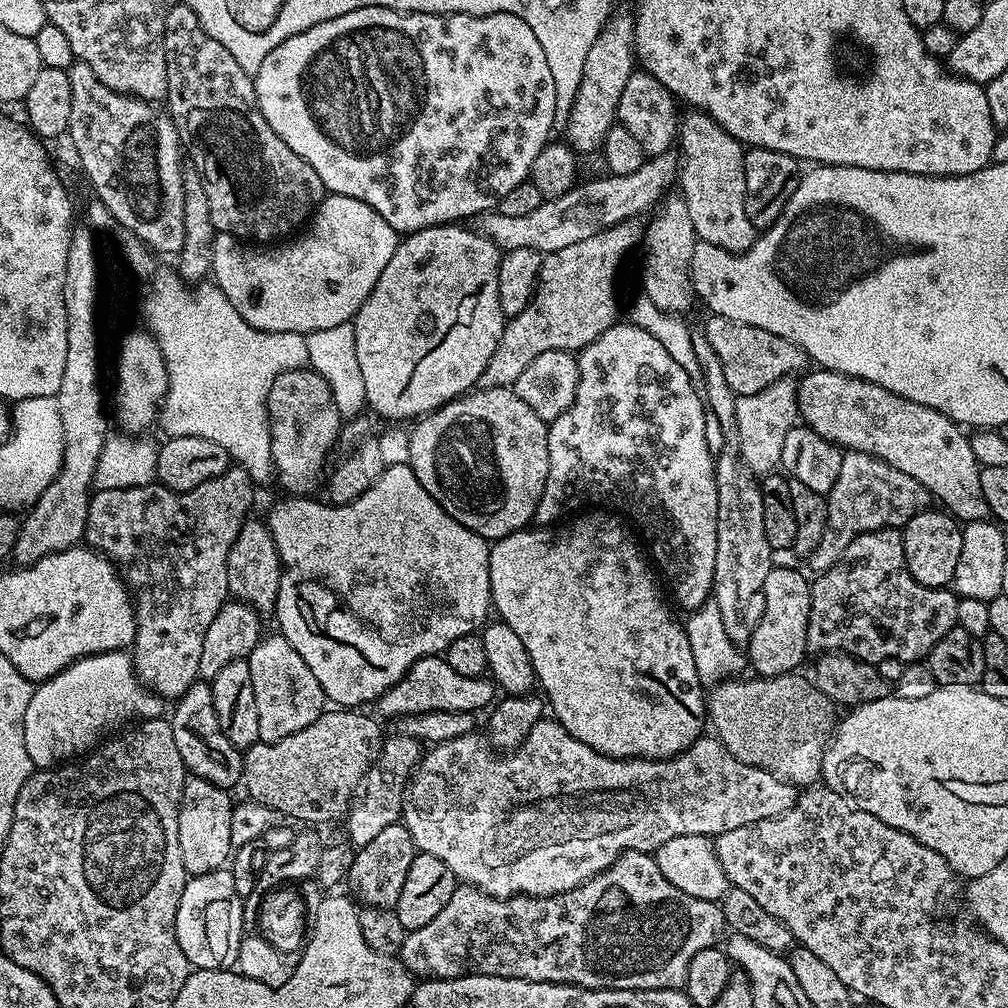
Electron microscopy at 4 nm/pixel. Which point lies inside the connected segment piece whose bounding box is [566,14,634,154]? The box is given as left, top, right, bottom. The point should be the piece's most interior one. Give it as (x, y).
(608, 67)

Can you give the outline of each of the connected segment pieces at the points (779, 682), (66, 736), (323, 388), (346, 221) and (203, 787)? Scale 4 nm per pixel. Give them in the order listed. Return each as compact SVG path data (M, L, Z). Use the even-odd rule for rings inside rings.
M800 675L726 680L711 689L706 712L732 760L766 770L793 786L812 786L821 779L824 749L838 723L838 708L809 677Z
M127 651L101 652L98 656L86 656L52 679L43 681L33 691L24 715L26 754L30 754L37 769L55 768L61 762L83 757L89 750L95 749L113 731L111 728L115 724L130 719L132 715L136 715L136 718L159 717L160 704L162 705L161 697L145 690L138 683L131 655Z
M311 367L299 368L278 374L274 386L270 386L268 395L268 425L270 426L270 450L274 480L281 484L288 494L312 494L324 476L324 467L328 464L328 455L332 452L336 440L342 436L342 417L338 406L334 406L334 394L322 374L312 371Z
M325 195L307 228L305 236L297 235L288 242L293 244L285 248L249 246L225 232L215 233L212 239L211 275L216 276L219 295L225 296L250 326L263 332L307 334L349 323L366 302L370 290L374 290L378 278L382 278L382 270L386 270L386 262L394 258L398 243L397 232L392 229L390 222L386 222L386 218L382 218L382 214L366 206L366 202L358 202L358 198L349 196Z
M189 775L184 781L176 821L178 850L182 850L182 866L189 877L221 871L229 863L228 855L234 852L230 834L234 805L228 796L231 796L229 789L214 786L214 782L206 782L206 778Z

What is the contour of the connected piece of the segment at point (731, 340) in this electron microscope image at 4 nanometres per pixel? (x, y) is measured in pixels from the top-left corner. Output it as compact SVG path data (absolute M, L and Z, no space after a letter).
M709 315L707 319L702 328L702 334L714 348L718 362L722 362L722 374L726 374L726 382L730 390L737 396L756 394L758 390L766 390L766 386L770 386L775 380L782 380L789 374L799 373L801 371L799 368L806 364L804 353L778 334L770 334L761 328L734 322L730 318L721 316Z

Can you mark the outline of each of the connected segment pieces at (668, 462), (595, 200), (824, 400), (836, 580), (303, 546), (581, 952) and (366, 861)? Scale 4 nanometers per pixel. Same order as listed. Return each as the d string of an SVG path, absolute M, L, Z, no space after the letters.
M617 322L612 325L611 328L607 328L602 335L590 342L584 348L581 348L578 355L576 356L576 365L578 366L578 374L580 377L578 378L578 390L574 394L574 400L567 408L566 411L556 420L551 421L548 424L548 445L550 446L550 474L546 478L546 486L542 490L542 498L538 502L538 506L536 507L536 515L534 517L535 523L540 526L552 526L557 523L555 522L559 516L564 516L567 512L575 513L577 510L575 508L580 508L584 503L589 500L592 504L617 504L618 507L621 508L622 511L625 512L626 515L629 516L630 519L633 520L634 523L637 524L638 527L641 528L642 531L648 535L648 544L652 547L652 556L651 559L654 561L656 559L655 567L659 569L661 568L664 571L664 576L666 579L672 583L672 592L676 595L676 600L681 604L682 607L688 608L687 610L695 610L700 608L703 604L709 603L710 597L712 596L712 585L714 584L714 558L718 554L718 490L716 489L716 462L714 459L714 450L710 445L706 442L706 422L709 417L706 415L706 404L702 399L701 393L698 391L697 385L696 388L694 385L693 377L689 376L686 370L682 370L682 366L678 366L678 362L674 362L674 358L670 358L670 354L666 354L666 346L662 346L662 342L658 342L658 338L654 338L652 334L647 332L646 330L642 330L637 326L637 324L631 322Z
M675 151L663 152L647 157L633 174L606 174L604 178L596 178L584 186L582 184L575 191L576 198L572 202L565 202L563 197L547 200L523 217L507 217L498 210L479 212L474 217L474 228L480 235L494 241L502 252L510 249L534 249L548 255L562 250L563 247L585 241L603 228L611 228L624 220L635 219L649 207L649 210L655 207L677 183L679 166L680 158Z
M812 370L809 376L801 375L796 385L796 406L798 416L807 427L813 428L822 438L844 450L855 450L885 460L890 466L910 474L933 497L941 500L943 507L961 522L987 520L990 513L986 498L982 498L980 482L981 465L970 450L970 439L963 436L961 425L955 423L946 414L930 406L922 406L905 396L894 394L877 384L870 384L858 378L845 378L838 372Z
M883 528L877 532L864 532L860 536L856 536L854 542L850 542L850 546L846 546L842 558L838 558L838 562L834 562L834 566L830 566L830 570L819 573L815 579L811 581L812 605L810 606L810 618L808 619L808 646L813 653L815 651L816 654L845 652L846 655L854 656L857 660L865 660L866 663L877 666L886 658L898 658L905 662L920 662L927 657L928 651L931 650L951 628L957 627L956 615L958 614L958 606L956 602L958 597L955 591L949 590L947 587L931 588L930 586L922 586L912 577L910 570L906 566L904 534L901 529Z
M389 463L383 474L356 500L348 504L319 504L316 498L284 498L281 504L272 508L272 513L266 516L268 529L280 551L280 562L284 573L280 579L280 589L276 599L274 620L280 623L279 635L285 636L294 650L305 660L310 670L314 672L324 691L325 697L332 700L333 705L343 706L352 710L357 706L364 706L367 700L376 702L384 692L398 683L420 659L427 656L444 654L455 639L463 635L475 633L489 619L492 608L492 587L490 586L490 566L488 565L489 545L480 536L475 536L468 528L464 528L453 516L447 516L440 508L440 504L418 482L418 478L407 463Z
M630 850L617 856L616 861L605 872L599 872L596 876L592 876L585 884L579 884L574 890L559 892L553 896L519 895L505 898L492 896L480 888L473 888L470 884L461 883L454 890L454 894L450 894L450 902L446 902L446 906L442 906L442 910L438 910L438 914L431 922L426 922L426 926L407 933L398 959L408 967L409 972L418 978L451 978L475 974L478 976L501 976L507 980L528 980L531 985L536 982L550 982L551 984L572 984L576 988L613 988L614 990L679 989L688 973L690 958L694 958L694 954L698 954L700 950L717 947L719 940L716 939L719 938L720 931L725 931L725 928L721 905L717 901L694 898L690 894L678 890L678 886L674 886L668 881L666 874L662 874L662 870L658 870L658 862L655 855L639 852L638 850Z
M403 822L386 826L386 830L381 830L370 842L358 848L353 858L353 865L346 877L346 884L352 887L351 895L355 897L361 905L370 907L395 909L398 898L402 894L402 886L406 886L406 874L410 874L410 862L418 855L416 844L412 841L410 830Z

